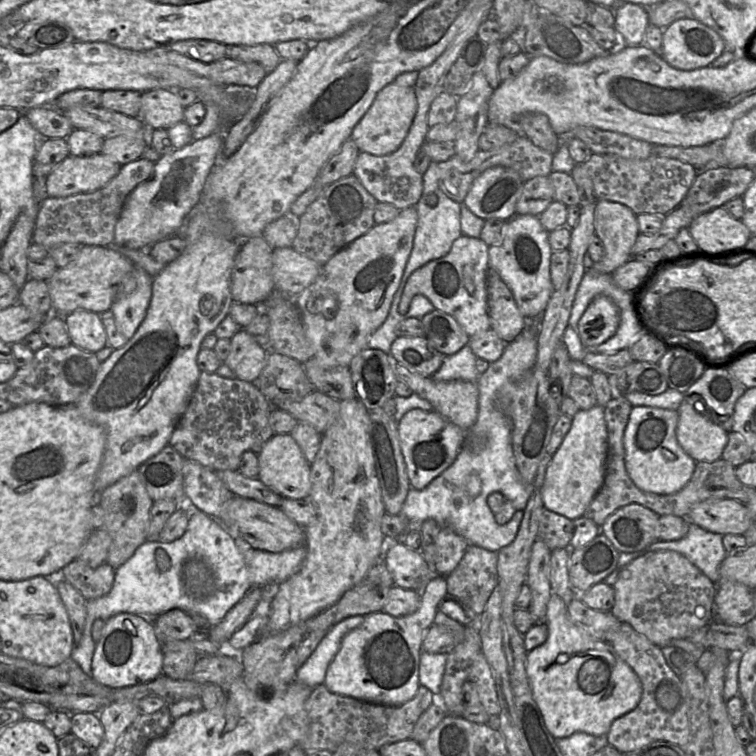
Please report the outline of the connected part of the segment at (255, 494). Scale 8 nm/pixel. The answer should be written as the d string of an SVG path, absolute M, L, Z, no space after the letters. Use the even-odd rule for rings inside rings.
M222 470L217 475L234 495L278 508L284 501L285 497L266 486L260 479L246 477L239 470Z

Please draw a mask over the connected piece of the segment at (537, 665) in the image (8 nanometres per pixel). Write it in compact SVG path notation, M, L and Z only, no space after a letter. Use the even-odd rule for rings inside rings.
M555 593L550 597L542 623L547 627L548 637L542 645L528 652L526 672L533 698L547 729L555 739L568 737L577 732L594 736L606 735L615 719L639 704L642 695L640 679L631 667L617 656L609 643L589 637L571 622L567 603Z

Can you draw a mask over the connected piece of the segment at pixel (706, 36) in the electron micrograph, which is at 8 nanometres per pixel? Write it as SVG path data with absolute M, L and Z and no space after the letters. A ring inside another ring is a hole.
M679 19L663 29L661 56L679 70L707 67L726 49L716 31L695 19Z

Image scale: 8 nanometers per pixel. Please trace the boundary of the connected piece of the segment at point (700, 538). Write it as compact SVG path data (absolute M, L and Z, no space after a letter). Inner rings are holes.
M689 522L687 534L679 540L655 541L644 550L620 553L616 569L603 582L613 586L617 581L619 572L631 561L646 553L662 550L672 550L682 554L718 585L720 580L719 568L727 556L723 536L707 531L692 522Z

